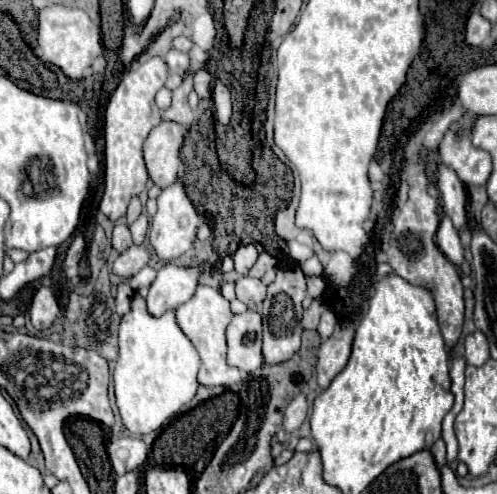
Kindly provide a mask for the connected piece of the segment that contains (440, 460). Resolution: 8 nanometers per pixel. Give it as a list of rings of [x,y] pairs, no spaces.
[[[439,438],[435,444],[433,444],[431,454],[433,454],[433,458],[435,458],[437,468],[443,468],[443,464],[445,464],[445,442],[443,442],[441,438]]]

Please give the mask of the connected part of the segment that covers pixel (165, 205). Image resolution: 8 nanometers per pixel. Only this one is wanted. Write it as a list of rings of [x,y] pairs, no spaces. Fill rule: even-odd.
[[[179,180],[175,184],[169,184],[167,188],[163,188],[163,192],[157,198],[157,214],[153,216],[153,222],[149,228],[151,250],[157,254],[157,258],[161,262],[177,260],[187,250],[191,250],[197,226],[199,226],[199,216],[197,216],[197,210],[193,208],[191,200],[187,198],[183,184]]]

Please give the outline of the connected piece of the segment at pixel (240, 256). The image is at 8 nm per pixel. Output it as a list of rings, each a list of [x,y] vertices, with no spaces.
[[[249,244],[249,246],[239,246],[237,252],[233,254],[233,262],[235,262],[237,274],[247,276],[249,270],[253,268],[253,264],[257,262],[257,258],[259,258],[259,252],[257,252],[257,248],[255,248],[253,244]]]

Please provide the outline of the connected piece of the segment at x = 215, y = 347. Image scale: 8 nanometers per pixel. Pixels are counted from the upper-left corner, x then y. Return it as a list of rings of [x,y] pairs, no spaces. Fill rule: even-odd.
[[[199,284],[195,296],[187,302],[181,304],[175,310],[177,316],[177,324],[183,330],[183,334],[193,342],[193,346],[197,348],[199,356],[201,356],[201,370],[199,370],[199,384],[203,386],[231,386],[239,382],[239,370],[233,366],[227,366],[225,362],[225,352],[227,352],[227,344],[225,344],[225,328],[231,322],[231,310],[229,310],[229,302],[221,296],[221,292],[217,288]]]

